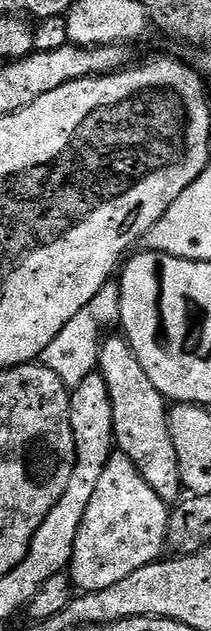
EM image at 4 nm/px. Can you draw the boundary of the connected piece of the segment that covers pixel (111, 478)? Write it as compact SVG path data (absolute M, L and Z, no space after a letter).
M114 453L102 469L98 489L86 509L86 517L72 542L70 578L73 588L81 592L108 589L134 569L150 565L161 558L168 534L169 504L146 485L142 473L130 457Z

